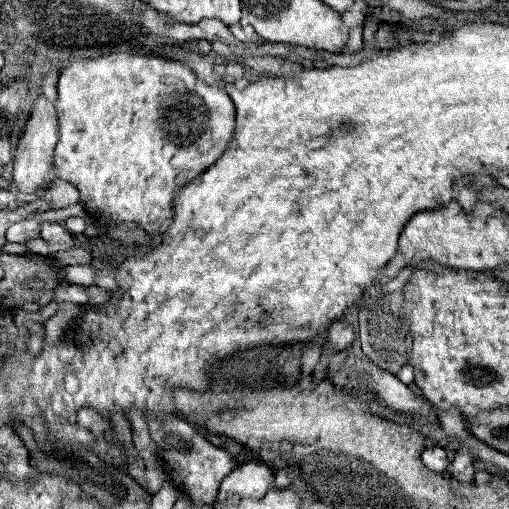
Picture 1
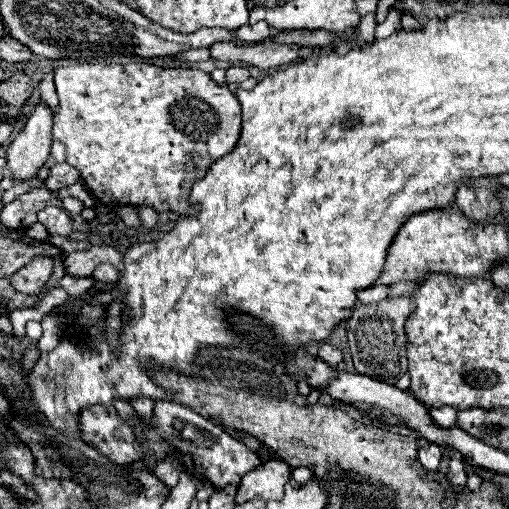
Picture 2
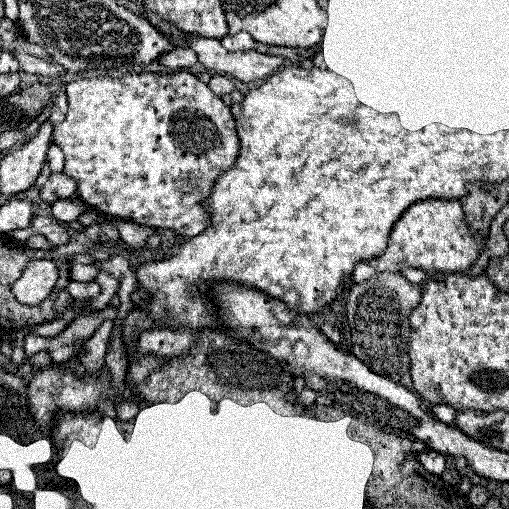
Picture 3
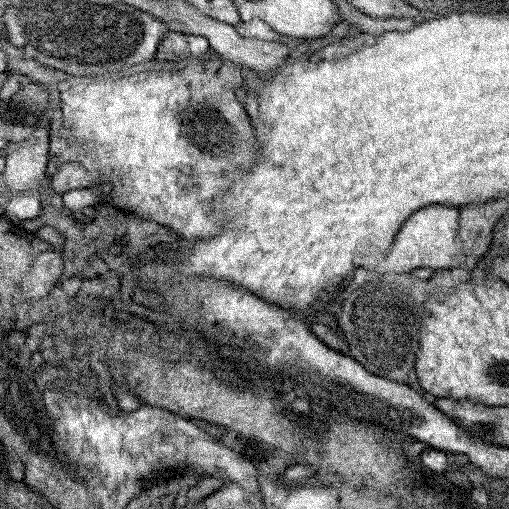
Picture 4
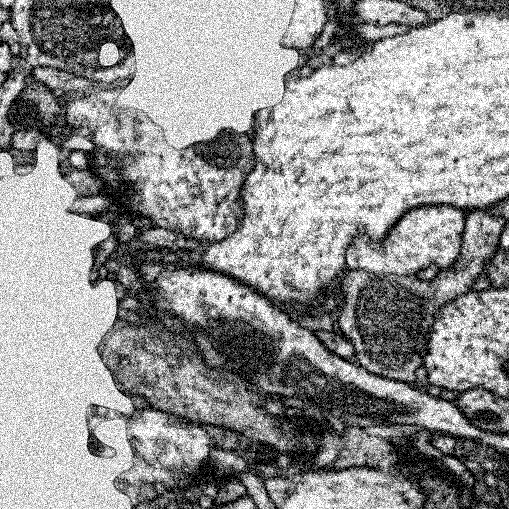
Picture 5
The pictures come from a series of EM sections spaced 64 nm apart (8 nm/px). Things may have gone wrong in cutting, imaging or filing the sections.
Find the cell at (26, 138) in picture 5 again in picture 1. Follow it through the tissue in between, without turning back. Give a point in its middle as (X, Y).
(2, 152)

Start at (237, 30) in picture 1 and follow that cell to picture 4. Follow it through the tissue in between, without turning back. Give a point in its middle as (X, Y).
(259, 29)

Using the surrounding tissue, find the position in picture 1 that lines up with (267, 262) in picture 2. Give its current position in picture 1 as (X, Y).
(284, 248)

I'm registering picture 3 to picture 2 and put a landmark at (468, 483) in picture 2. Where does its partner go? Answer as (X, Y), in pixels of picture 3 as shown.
(475, 489)

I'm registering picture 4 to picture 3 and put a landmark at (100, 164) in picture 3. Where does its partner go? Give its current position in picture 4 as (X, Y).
(104, 155)

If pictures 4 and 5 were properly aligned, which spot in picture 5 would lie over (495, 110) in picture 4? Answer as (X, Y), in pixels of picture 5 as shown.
(502, 110)

